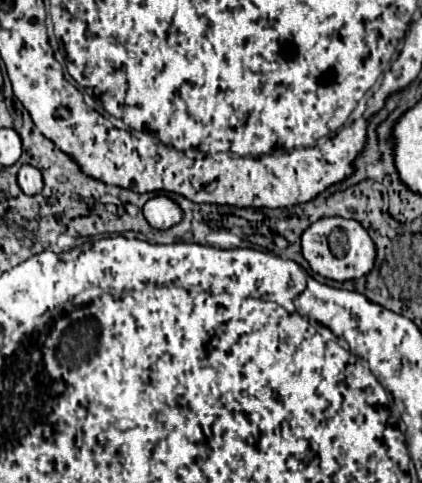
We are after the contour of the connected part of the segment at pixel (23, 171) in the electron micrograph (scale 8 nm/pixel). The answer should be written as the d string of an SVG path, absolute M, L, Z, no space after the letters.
M24 164L18 172L18 184L20 184L24 194L38 194L44 188L42 172L30 164Z

